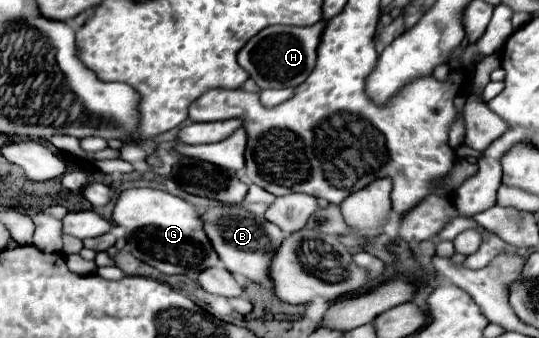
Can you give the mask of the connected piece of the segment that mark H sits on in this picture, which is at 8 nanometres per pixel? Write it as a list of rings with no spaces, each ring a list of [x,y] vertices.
[[[318,21],[312,27],[290,27],[290,25],[272,25],[254,35],[238,53],[238,63],[248,71],[260,91],[266,89],[284,89],[298,87],[308,73],[314,69],[316,49],[324,33],[326,21]]]

